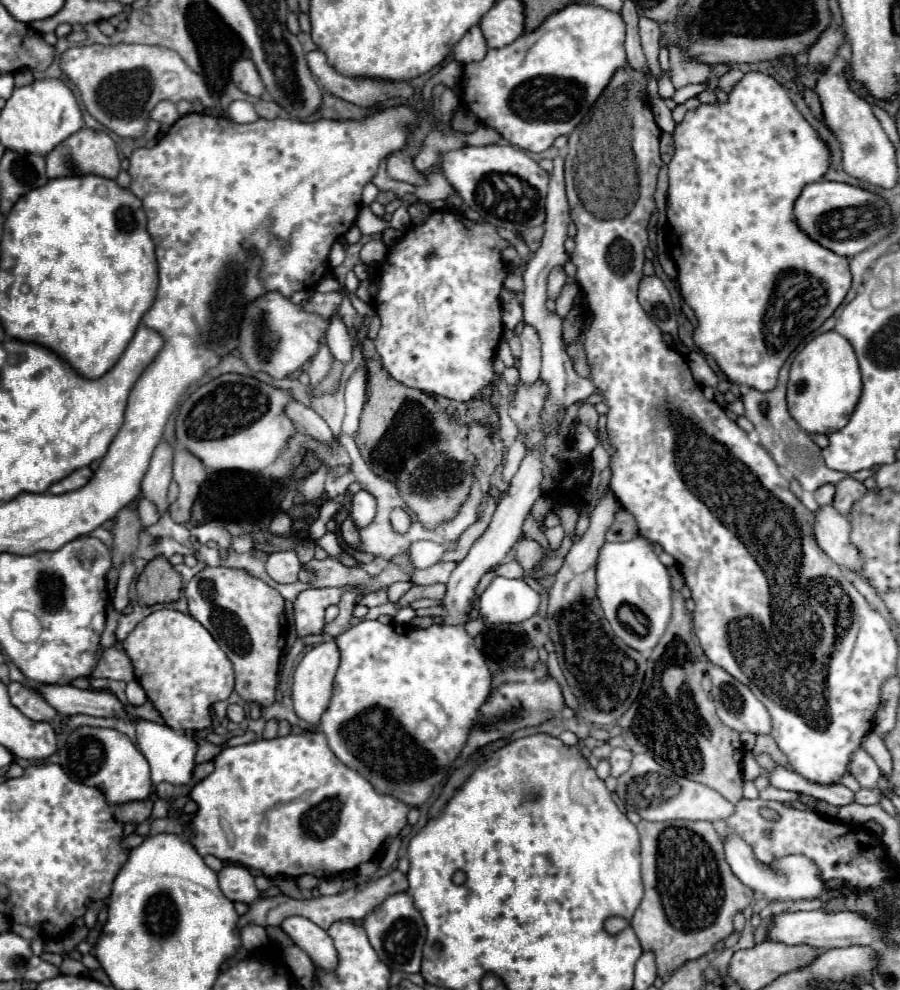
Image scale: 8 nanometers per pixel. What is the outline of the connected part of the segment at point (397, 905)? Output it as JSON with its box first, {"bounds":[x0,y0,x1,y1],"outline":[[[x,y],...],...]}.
{"bounds":[362,893,426,973],"outline":[[[394,893],[390,897],[386,897],[378,907],[374,907],[364,917],[362,927],[370,939],[370,945],[378,953],[380,961],[386,963],[392,971],[402,971],[402,973],[420,971],[422,947],[424,947],[424,939],[426,939],[426,925],[408,893]]]}

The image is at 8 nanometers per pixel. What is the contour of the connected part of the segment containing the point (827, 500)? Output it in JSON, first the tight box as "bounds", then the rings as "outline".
{"bounds":[814,485,834,505],"outline":[[[822,485],[814,491],[814,499],[818,501],[818,505],[830,505],[834,499],[834,485]]]}

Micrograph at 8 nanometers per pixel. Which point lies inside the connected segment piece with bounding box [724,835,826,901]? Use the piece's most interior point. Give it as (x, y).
(794, 877)

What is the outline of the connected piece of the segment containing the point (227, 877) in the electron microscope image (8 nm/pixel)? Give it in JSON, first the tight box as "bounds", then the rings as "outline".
{"bounds":[218,865,260,903],"outline":[[[226,865],[218,873],[220,889],[230,901],[242,901],[242,903],[254,903],[260,897],[260,891],[254,885],[254,877],[244,865]]]}

